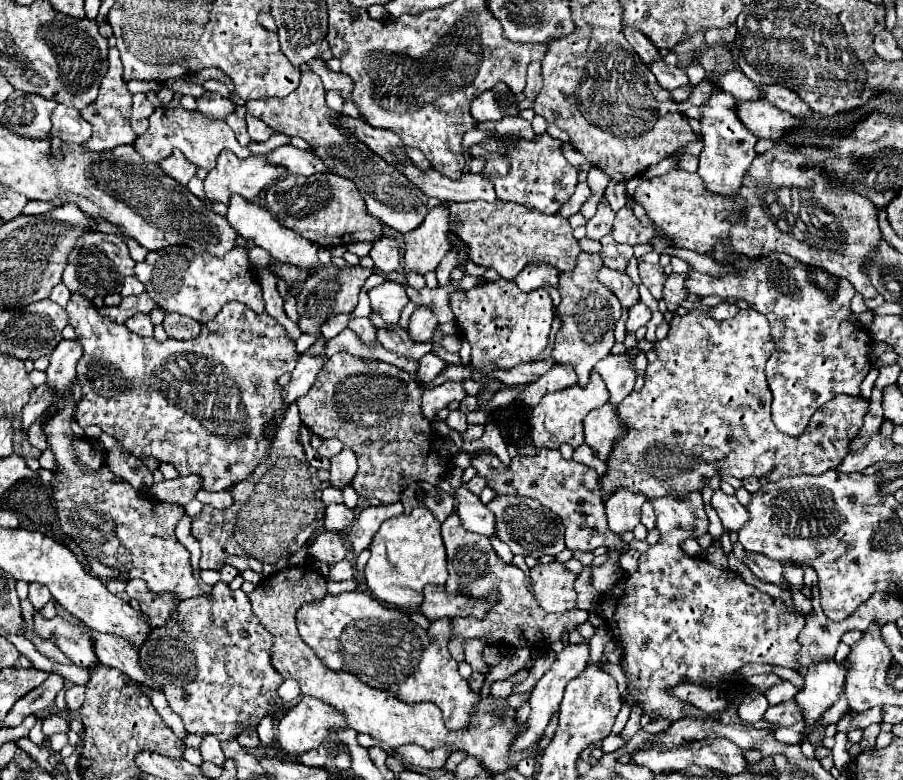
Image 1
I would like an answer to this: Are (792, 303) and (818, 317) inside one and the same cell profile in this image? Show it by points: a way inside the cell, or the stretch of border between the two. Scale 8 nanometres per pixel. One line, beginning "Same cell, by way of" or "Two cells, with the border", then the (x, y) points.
Same cell, by way of (805, 313)

